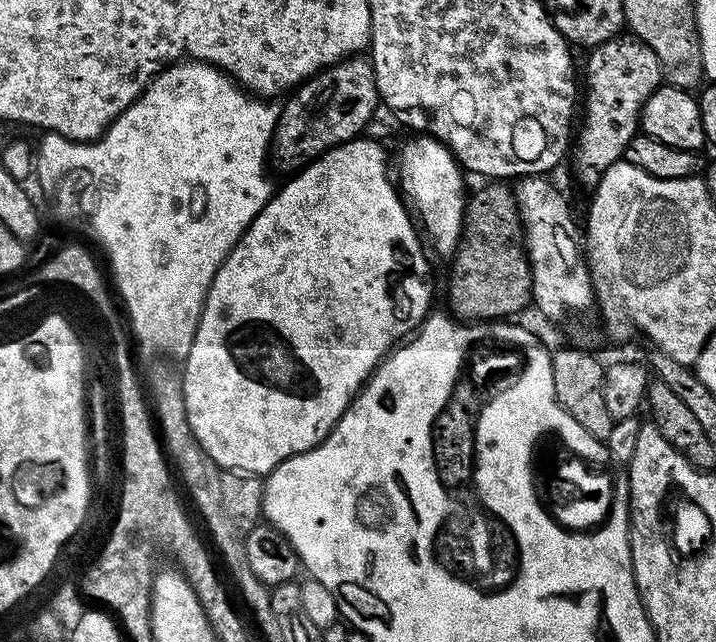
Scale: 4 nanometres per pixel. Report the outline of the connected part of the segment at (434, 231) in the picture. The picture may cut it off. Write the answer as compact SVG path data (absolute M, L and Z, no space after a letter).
M409 136L412 137L397 150L396 156L394 152L394 172L398 177L399 191L410 205L411 211L418 217L419 223L428 227L426 236L429 241L440 240L440 244L459 244L462 209L466 203L465 173L462 171L462 165L456 161L456 155L451 148L433 136Z

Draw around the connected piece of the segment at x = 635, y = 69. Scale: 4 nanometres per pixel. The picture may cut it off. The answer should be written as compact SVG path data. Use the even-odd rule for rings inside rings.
M621 34L605 44L597 44L587 55L588 73L582 76L583 83L584 80L588 83L588 93L582 96L584 125L578 128L570 161L576 171L577 182L587 190L595 190L602 174L623 160L626 146L630 146L640 132L640 111L661 87L662 77L654 50L628 34Z

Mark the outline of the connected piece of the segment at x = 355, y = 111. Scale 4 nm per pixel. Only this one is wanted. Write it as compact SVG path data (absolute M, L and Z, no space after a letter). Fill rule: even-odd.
M364 58L340 60L332 67L308 77L287 97L289 100L280 108L270 149L274 160L282 167L299 169L315 160L320 153L357 139L363 133L360 131L371 122L381 98L376 90L371 63L360 59Z

